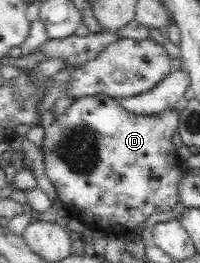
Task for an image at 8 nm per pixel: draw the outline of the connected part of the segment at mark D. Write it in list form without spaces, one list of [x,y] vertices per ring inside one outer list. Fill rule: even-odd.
[[[105,93],[74,99],[63,114],[44,128],[45,146],[42,149],[46,174],[70,216],[107,233],[114,228],[131,230],[142,226],[151,214],[175,206],[180,201],[179,184],[184,174],[183,160],[172,143],[173,135],[178,132],[179,117],[176,109],[149,116],[133,114]]]

